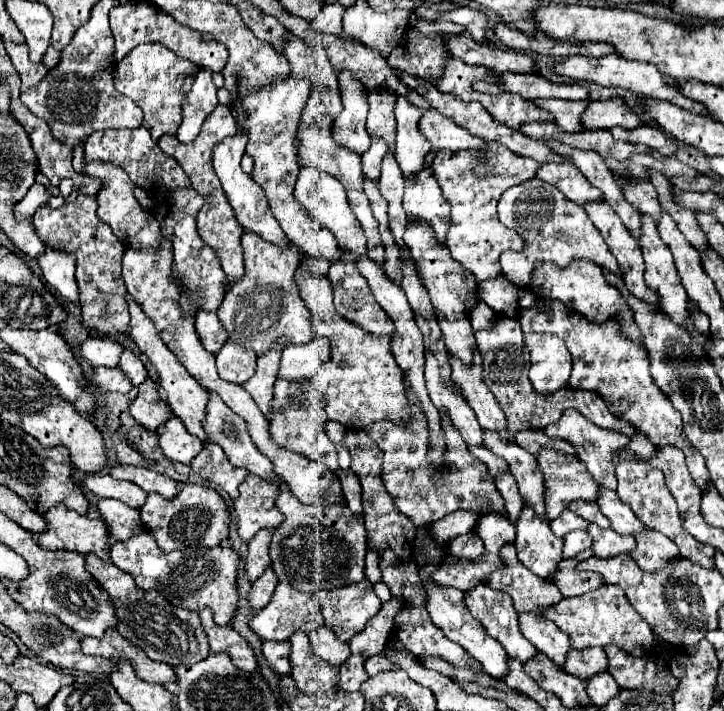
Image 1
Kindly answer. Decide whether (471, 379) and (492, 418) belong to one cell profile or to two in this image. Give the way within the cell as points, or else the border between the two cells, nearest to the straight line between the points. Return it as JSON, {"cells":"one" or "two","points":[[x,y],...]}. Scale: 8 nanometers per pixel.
{"cells":"one","points":[[486,398]]}

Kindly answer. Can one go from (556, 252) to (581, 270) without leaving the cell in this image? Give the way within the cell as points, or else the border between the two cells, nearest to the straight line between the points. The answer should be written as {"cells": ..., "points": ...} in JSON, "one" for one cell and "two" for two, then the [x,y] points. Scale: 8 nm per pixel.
{"cells":"two","points":[[529,288],[532,282],[532,275],[534,275],[538,263],[553,263],[559,268],[566,268],[574,261],[588,260],[602,269]]}

